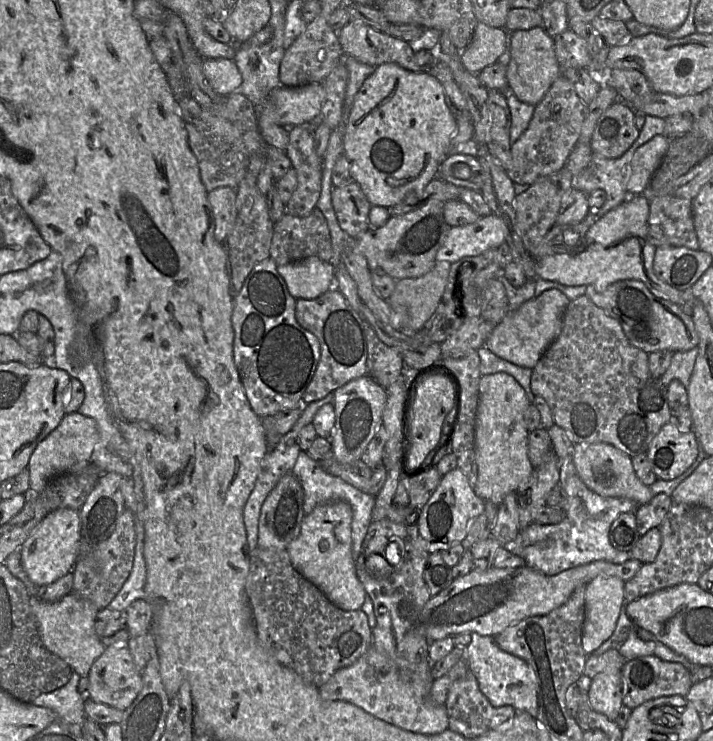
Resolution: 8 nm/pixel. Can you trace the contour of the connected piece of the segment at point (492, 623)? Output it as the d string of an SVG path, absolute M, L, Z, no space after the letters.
M636 559L622 564L598 560L551 576L528 566L473 569L467 575L455 578L448 587L432 596L420 613L419 622L428 641L463 632L495 637L523 619L550 613L567 602L578 587L586 586L599 575L617 577L626 582L636 575L642 565Z

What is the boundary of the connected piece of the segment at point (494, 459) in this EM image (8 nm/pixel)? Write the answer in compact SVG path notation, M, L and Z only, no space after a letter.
M508 373L482 375L478 388L475 459L478 468L474 492L486 502L500 505L505 497L529 479L534 468L528 457L525 411L531 404L522 386Z

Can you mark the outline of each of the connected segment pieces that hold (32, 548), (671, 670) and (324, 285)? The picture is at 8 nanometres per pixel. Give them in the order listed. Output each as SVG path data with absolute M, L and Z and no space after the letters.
M61 508L48 513L33 529L21 546L21 563L34 584L47 585L71 572L78 559L80 530L80 512L71 508Z
M656 655L641 656L626 661L622 669L622 702L635 709L648 700L664 696L686 696L693 683L690 671L679 662L662 660Z
M317 256L304 260L278 265L277 270L283 277L290 294L295 299L315 299L332 289L332 280L336 279L336 267Z

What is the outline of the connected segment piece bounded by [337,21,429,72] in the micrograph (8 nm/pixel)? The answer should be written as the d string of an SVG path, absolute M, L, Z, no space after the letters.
M350 21L337 32L344 55L372 66L395 63L412 72L429 72L419 66L409 43L378 31L362 22Z

